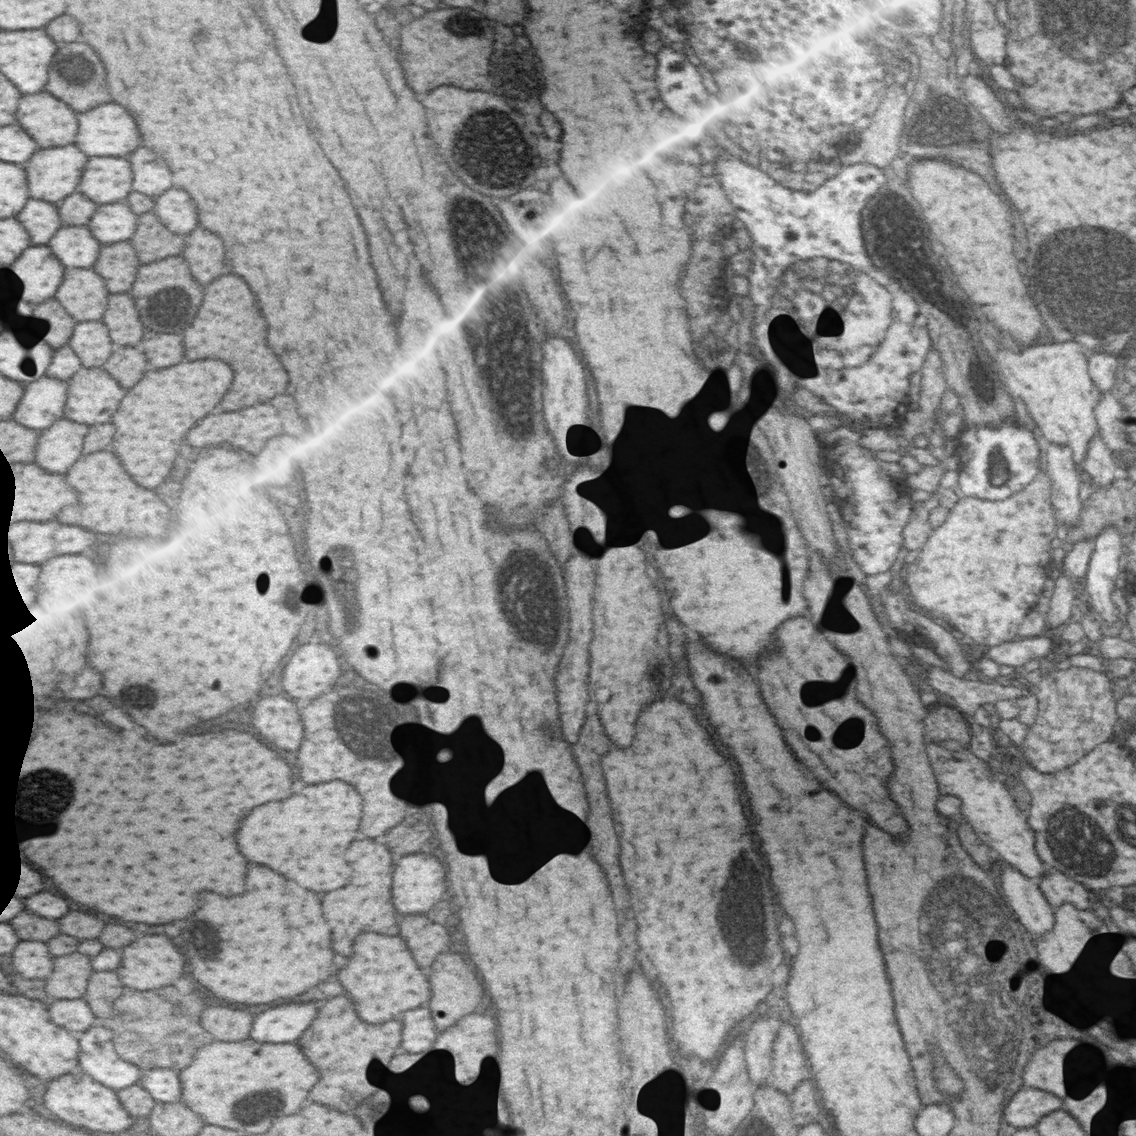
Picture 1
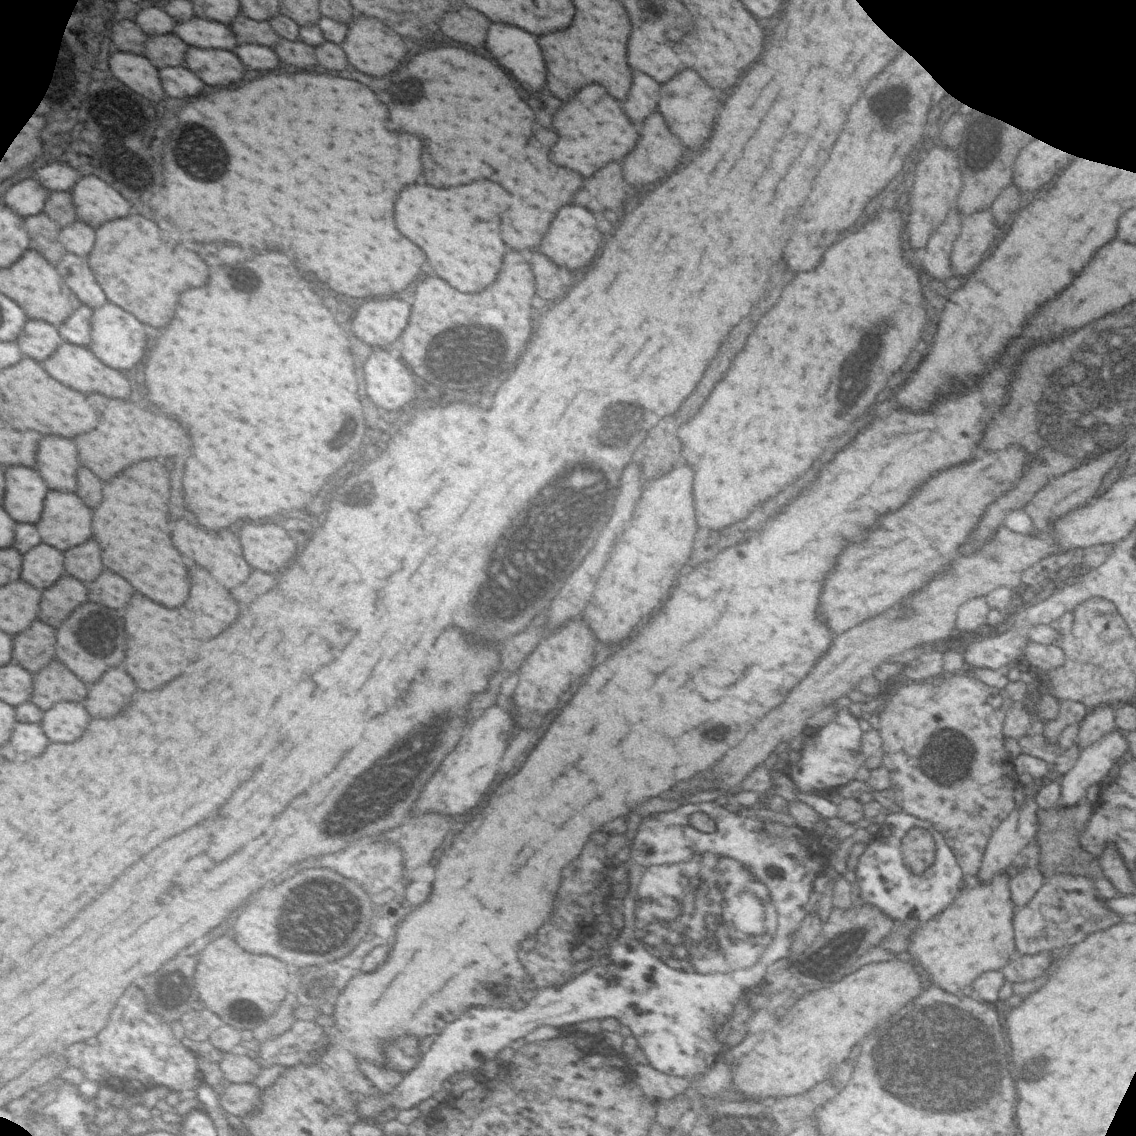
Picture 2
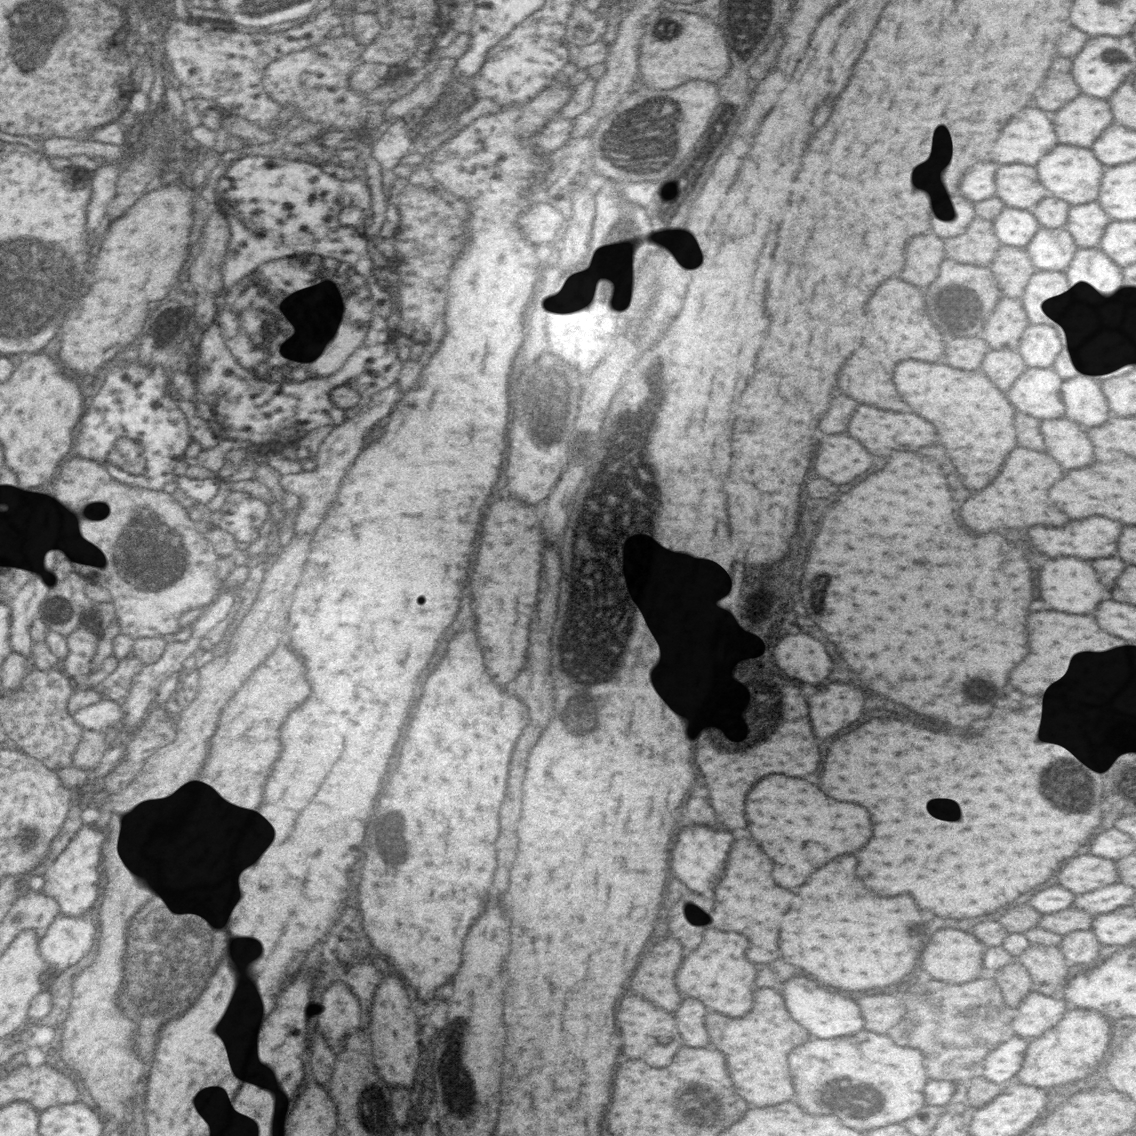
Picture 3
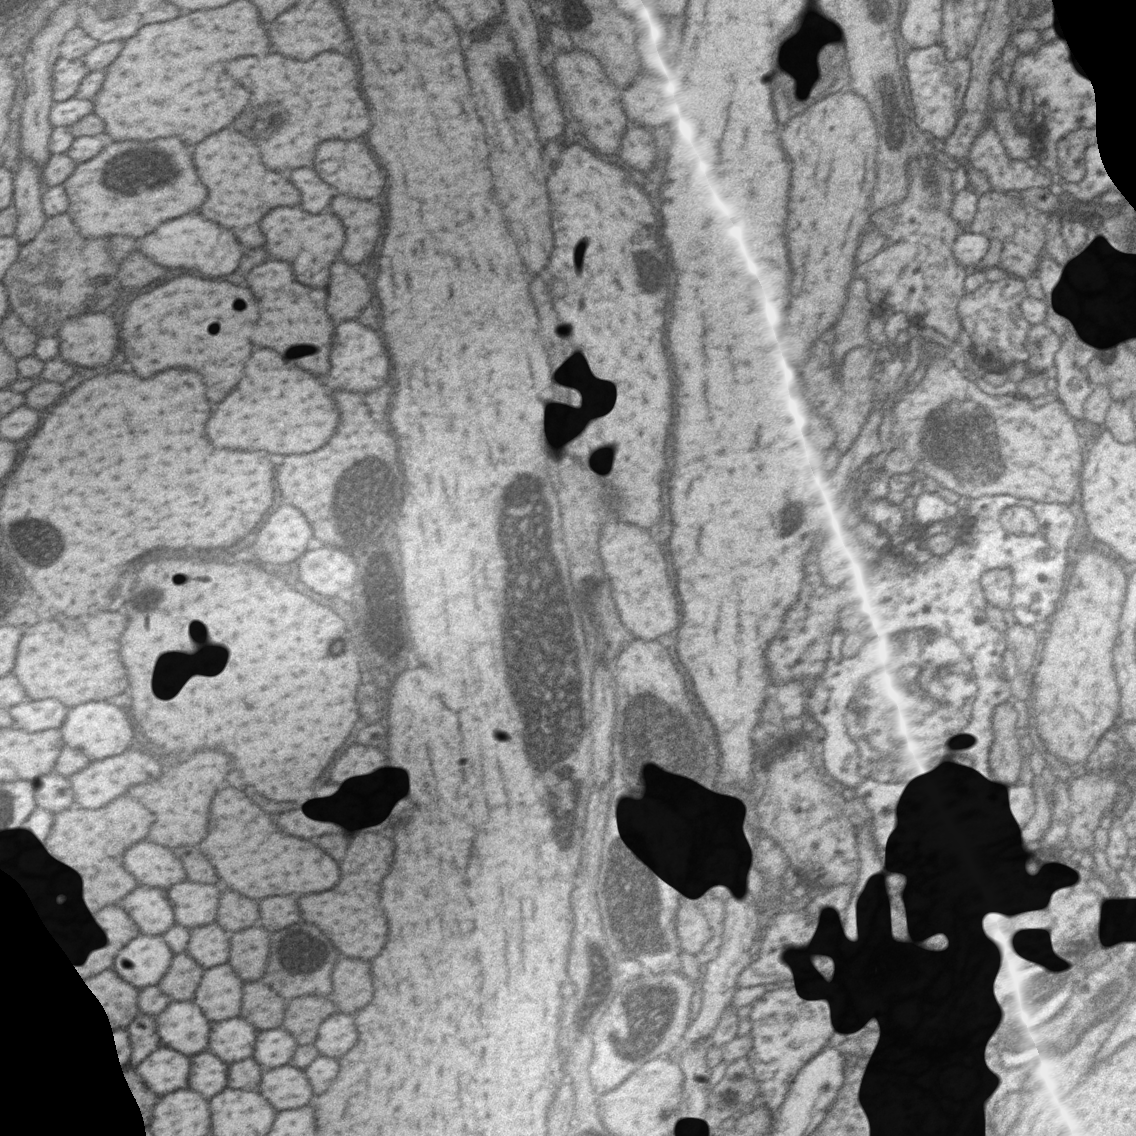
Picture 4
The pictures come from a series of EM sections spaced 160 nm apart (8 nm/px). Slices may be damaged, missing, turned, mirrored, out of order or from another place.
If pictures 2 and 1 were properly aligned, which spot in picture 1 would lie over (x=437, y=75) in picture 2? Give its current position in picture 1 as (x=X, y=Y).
(x=233, y=964)

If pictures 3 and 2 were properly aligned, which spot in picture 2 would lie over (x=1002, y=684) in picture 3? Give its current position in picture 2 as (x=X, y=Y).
(x=224, y=279)

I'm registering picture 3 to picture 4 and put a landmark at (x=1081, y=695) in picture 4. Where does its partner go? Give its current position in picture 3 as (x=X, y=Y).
(x=128, y=265)

